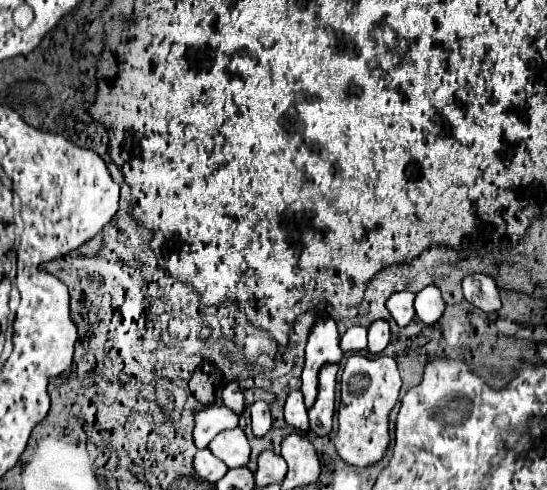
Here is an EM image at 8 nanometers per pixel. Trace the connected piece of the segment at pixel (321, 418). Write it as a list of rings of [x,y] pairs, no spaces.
[[[327,364],[319,372],[319,396],[309,410],[311,430],[317,436],[327,436],[333,428],[335,414],[335,374],[339,364]]]

